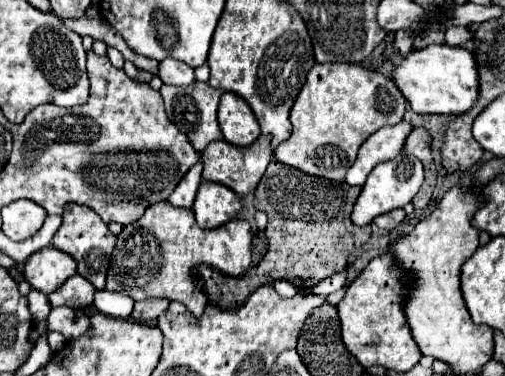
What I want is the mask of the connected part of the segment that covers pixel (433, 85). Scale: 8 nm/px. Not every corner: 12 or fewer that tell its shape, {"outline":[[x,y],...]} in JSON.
{"outline":[[413,49],[391,79],[415,113],[465,113],[475,55]]}

